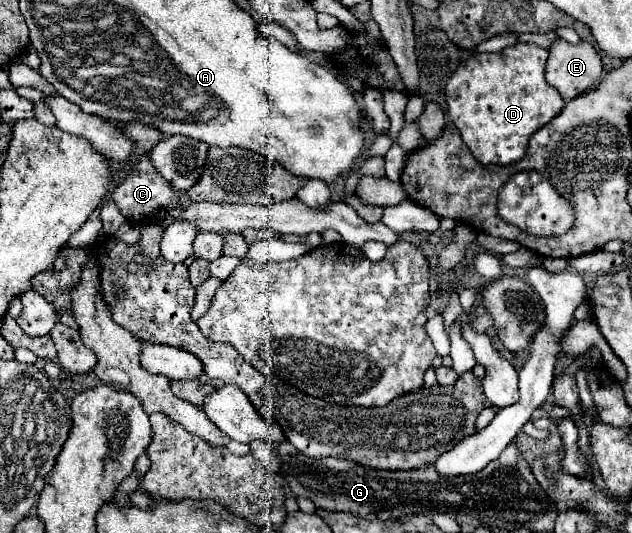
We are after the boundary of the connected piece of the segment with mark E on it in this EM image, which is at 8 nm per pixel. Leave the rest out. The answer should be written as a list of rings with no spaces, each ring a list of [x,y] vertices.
[[[564,39],[554,41],[554,45],[550,45],[550,57],[546,63],[546,81],[558,89],[558,93],[562,95],[564,101],[576,99],[578,95],[586,93],[588,89],[594,87],[594,83],[598,81],[598,77],[602,75],[604,67],[602,67],[602,57],[596,51],[596,47],[592,43],[580,41],[578,45],[570,45]]]

